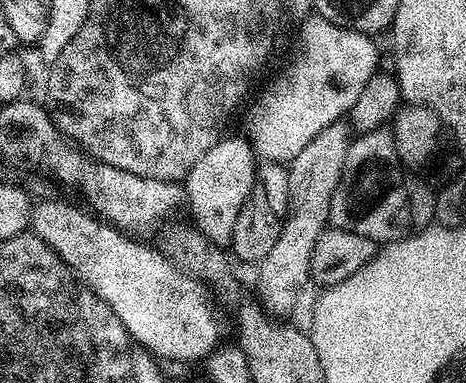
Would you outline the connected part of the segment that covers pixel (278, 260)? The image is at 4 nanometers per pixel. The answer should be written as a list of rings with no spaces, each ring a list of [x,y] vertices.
[[[335,123],[324,127],[300,155],[296,155],[288,162],[288,207],[286,208],[286,218],[282,220],[282,230],[280,239],[268,251],[268,255],[263,257],[258,269],[258,297],[261,308],[265,310],[271,318],[286,319],[294,309],[294,304],[298,301],[298,296],[302,293],[302,288],[310,281],[310,264],[312,263],[312,247],[316,247],[316,239],[330,225],[330,208],[332,207],[332,195],[336,195],[336,187],[342,178],[342,172],[346,166],[346,153],[350,149],[351,138],[346,137],[347,126],[342,123]]]

